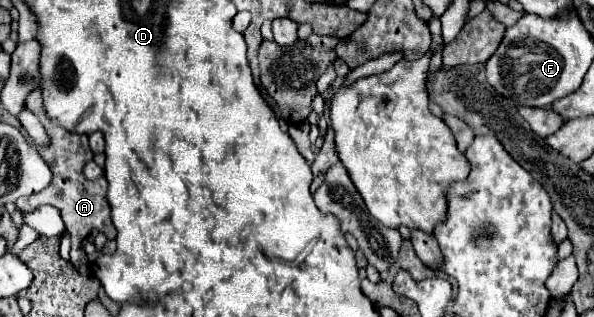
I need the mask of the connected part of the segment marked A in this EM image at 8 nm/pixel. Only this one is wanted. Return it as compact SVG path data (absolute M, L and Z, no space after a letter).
M33 91L29 97L27 97L27 105L25 105L31 113L35 113L39 117L39 121L43 123L43 127L47 129L49 137L51 137L51 147L47 149L39 149L39 153L43 155L43 159L47 161L47 165L51 167L53 171L53 181L47 189L35 193L35 195L29 195L29 197L21 197L17 201L17 209L21 211L35 211L39 205L53 205L61 211L61 217L65 221L65 229L71 233L71 261L73 265L81 271L81 273L91 273L91 263L87 261L87 255L85 255L85 249L81 245L81 241L93 231L101 231L105 233L109 239L115 239L117 237L117 231L113 227L113 221L111 221L111 209L109 209L109 203L105 199L105 193L107 193L107 179L105 177L99 177L95 181L89 181L85 179L83 175L83 167L89 159L93 159L93 151L89 149L89 143L87 143L87 135L85 133L67 133L65 127L53 123L47 113L45 113L45 107L43 107L43 97L41 97L41 91Z

